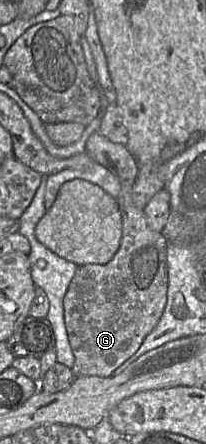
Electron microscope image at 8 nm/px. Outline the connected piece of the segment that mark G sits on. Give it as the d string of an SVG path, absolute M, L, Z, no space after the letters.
M95 132L86 142L86 153L119 180L120 192L116 199L122 216L122 237L120 247L109 263L78 266L64 296L64 320L75 356L72 368L74 376L107 378L113 376L114 372L139 350L163 315L168 290L167 241L161 233L148 226L144 210L137 208L133 202L133 186L139 170L138 162L127 146L113 143L99 132Z

